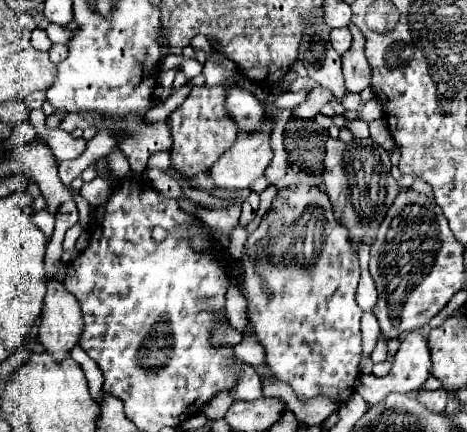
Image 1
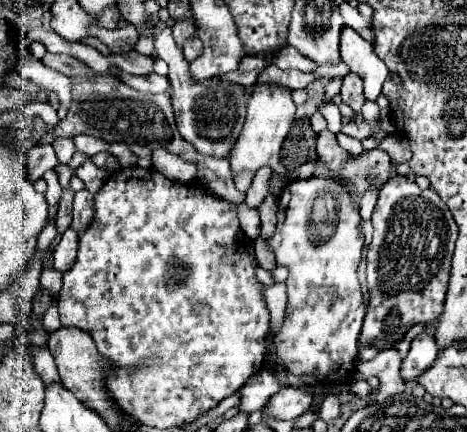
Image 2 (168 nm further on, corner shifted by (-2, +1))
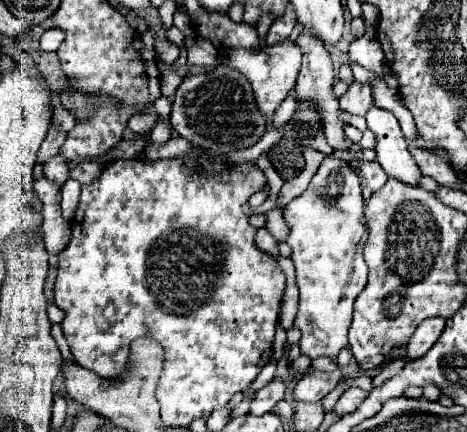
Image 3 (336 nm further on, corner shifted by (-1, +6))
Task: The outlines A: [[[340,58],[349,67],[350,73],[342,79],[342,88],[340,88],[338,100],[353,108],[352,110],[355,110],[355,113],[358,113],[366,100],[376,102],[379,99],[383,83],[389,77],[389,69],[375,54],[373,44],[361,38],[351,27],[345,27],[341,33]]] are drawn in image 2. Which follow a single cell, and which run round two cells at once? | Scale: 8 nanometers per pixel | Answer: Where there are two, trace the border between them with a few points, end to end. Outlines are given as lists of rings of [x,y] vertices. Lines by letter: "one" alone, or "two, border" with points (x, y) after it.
A: two, border (350, 73), (353, 72), (360, 78), (363, 95), (366, 99)

